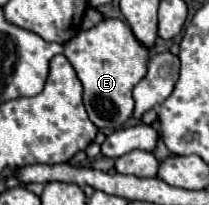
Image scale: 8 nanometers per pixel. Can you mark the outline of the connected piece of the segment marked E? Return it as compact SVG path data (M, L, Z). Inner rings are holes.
M119 18L101 20L91 30L83 30L65 44L65 56L83 84L83 104L91 122L103 130L119 130L133 116L133 86L147 74L149 48L143 46L129 24Z

